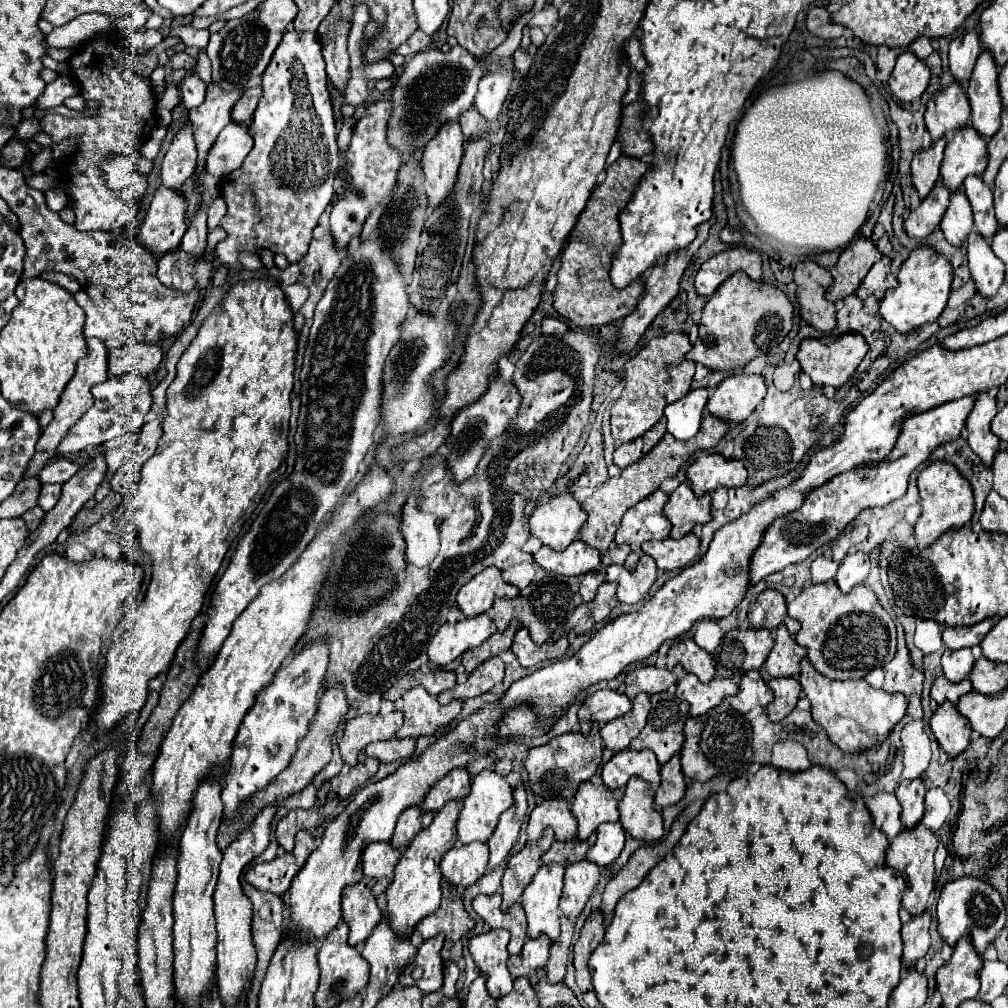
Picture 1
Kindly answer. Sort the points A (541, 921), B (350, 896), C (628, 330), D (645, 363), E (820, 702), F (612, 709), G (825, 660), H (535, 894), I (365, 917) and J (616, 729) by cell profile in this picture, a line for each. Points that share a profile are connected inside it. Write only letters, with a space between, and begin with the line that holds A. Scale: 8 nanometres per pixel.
A H
B I
C
D
E
F
G
J

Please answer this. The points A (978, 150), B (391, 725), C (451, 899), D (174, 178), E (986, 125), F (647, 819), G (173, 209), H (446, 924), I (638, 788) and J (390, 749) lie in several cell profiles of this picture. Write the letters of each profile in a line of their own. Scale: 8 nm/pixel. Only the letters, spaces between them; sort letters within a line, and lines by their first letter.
A
B
C H
D
E
F I
G
J

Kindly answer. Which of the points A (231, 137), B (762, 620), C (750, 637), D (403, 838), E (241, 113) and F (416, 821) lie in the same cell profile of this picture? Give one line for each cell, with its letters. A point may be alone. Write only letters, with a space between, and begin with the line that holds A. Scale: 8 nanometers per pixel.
A
B
C
D F
E

